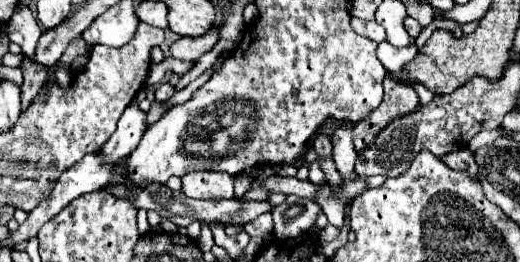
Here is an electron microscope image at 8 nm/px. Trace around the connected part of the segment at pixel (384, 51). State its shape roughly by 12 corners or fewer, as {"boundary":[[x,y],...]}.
{"boundary":[[378,44],[378,58],[392,74],[402,74],[418,54],[416,46]]}

